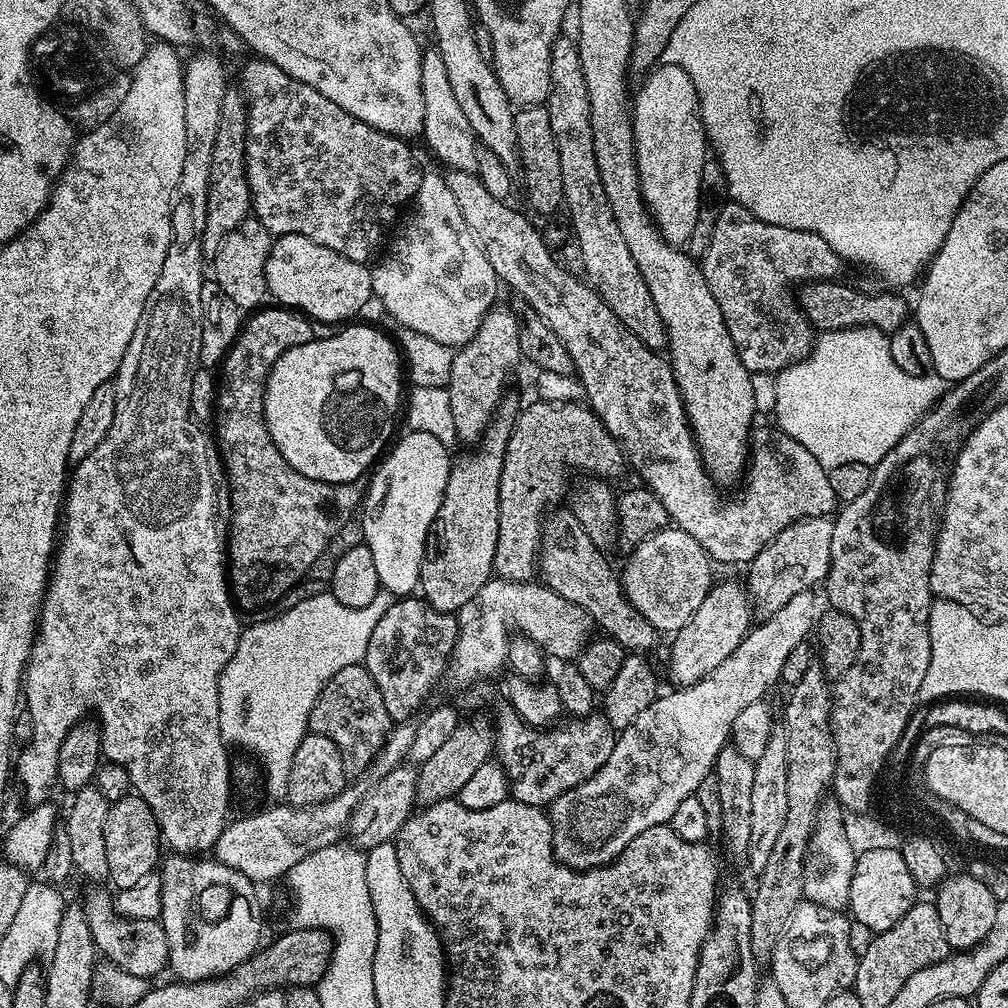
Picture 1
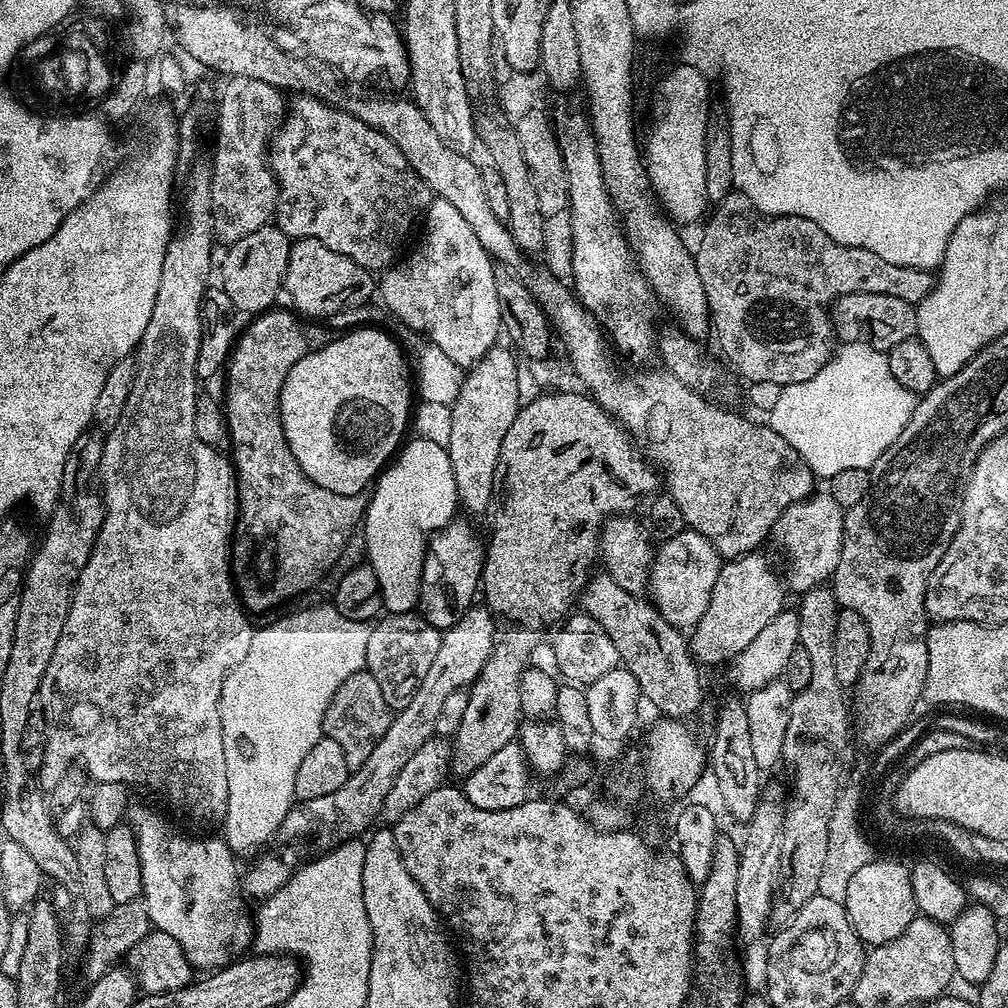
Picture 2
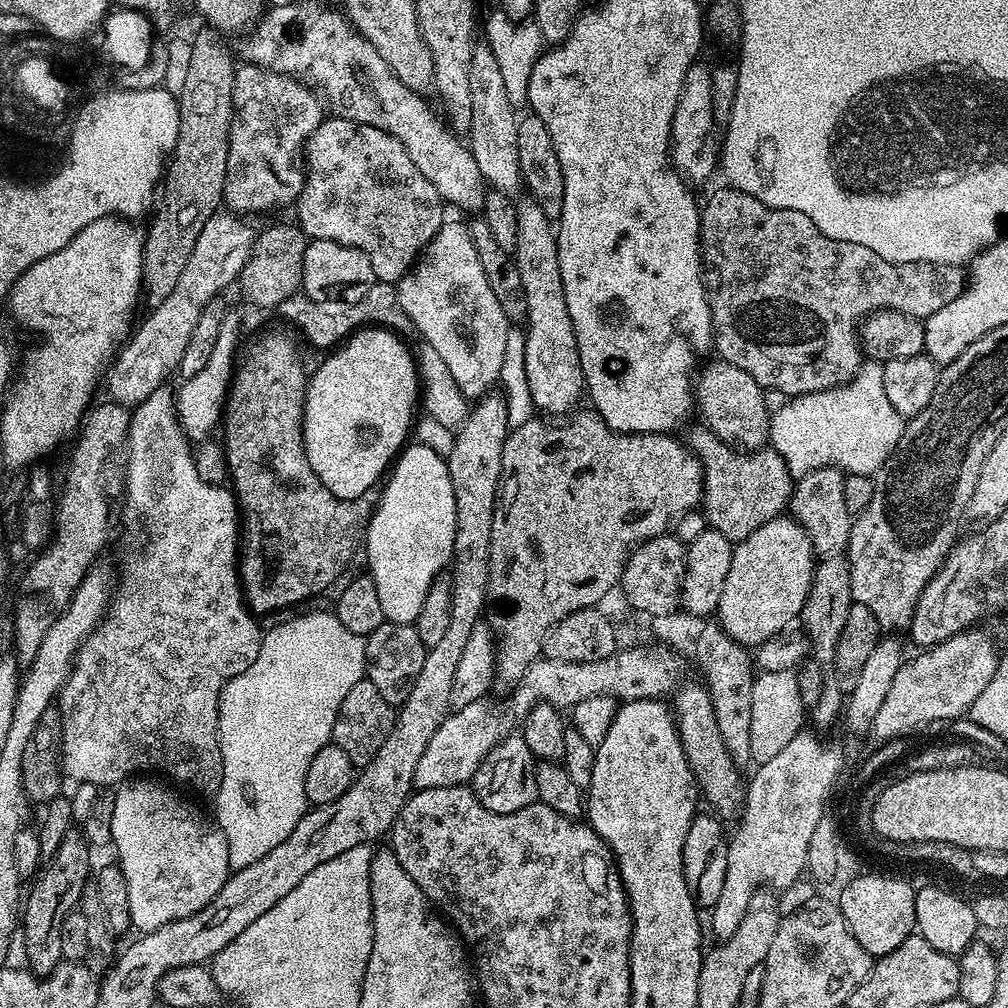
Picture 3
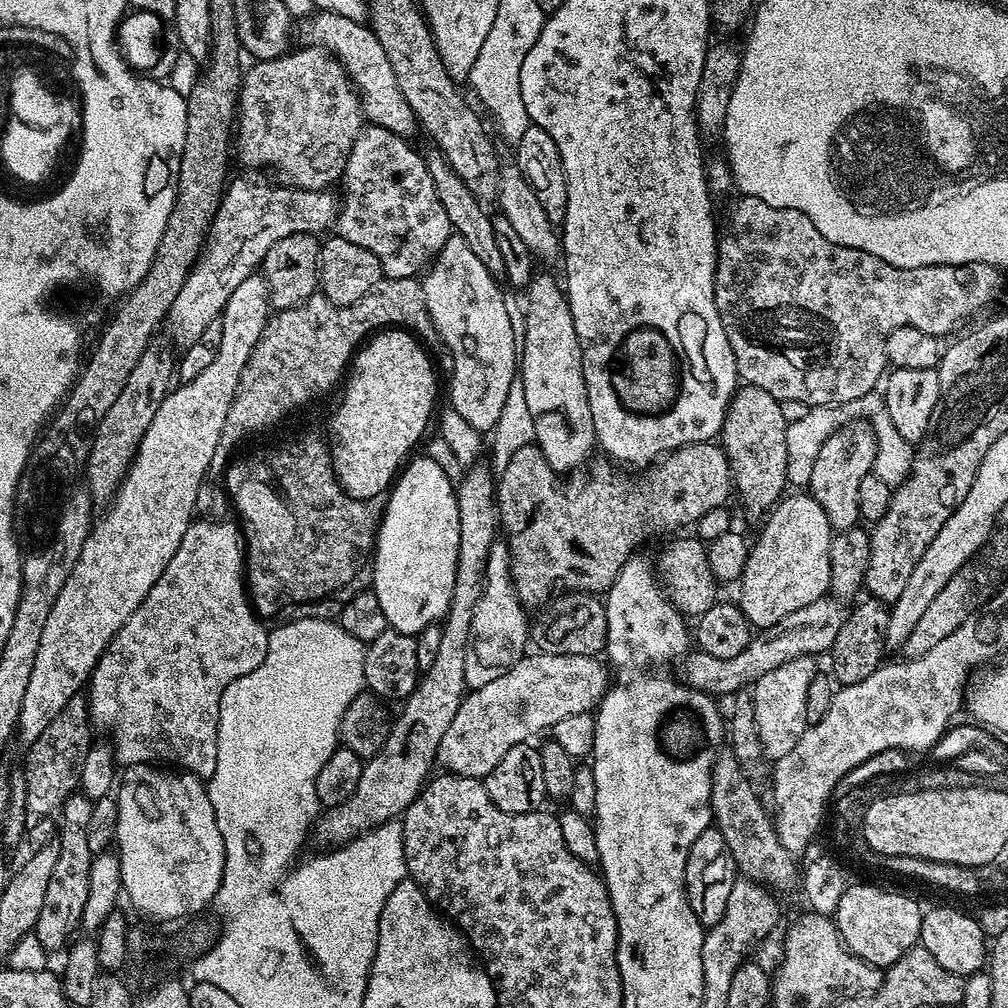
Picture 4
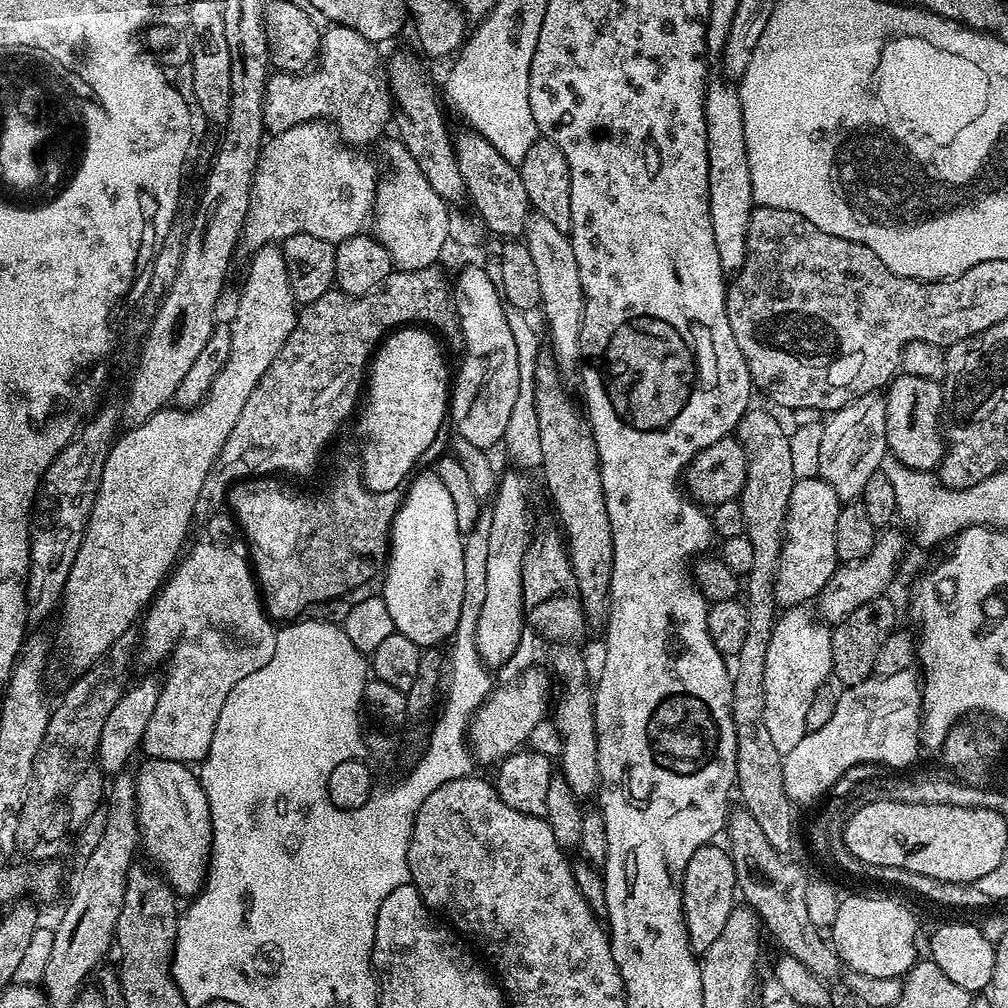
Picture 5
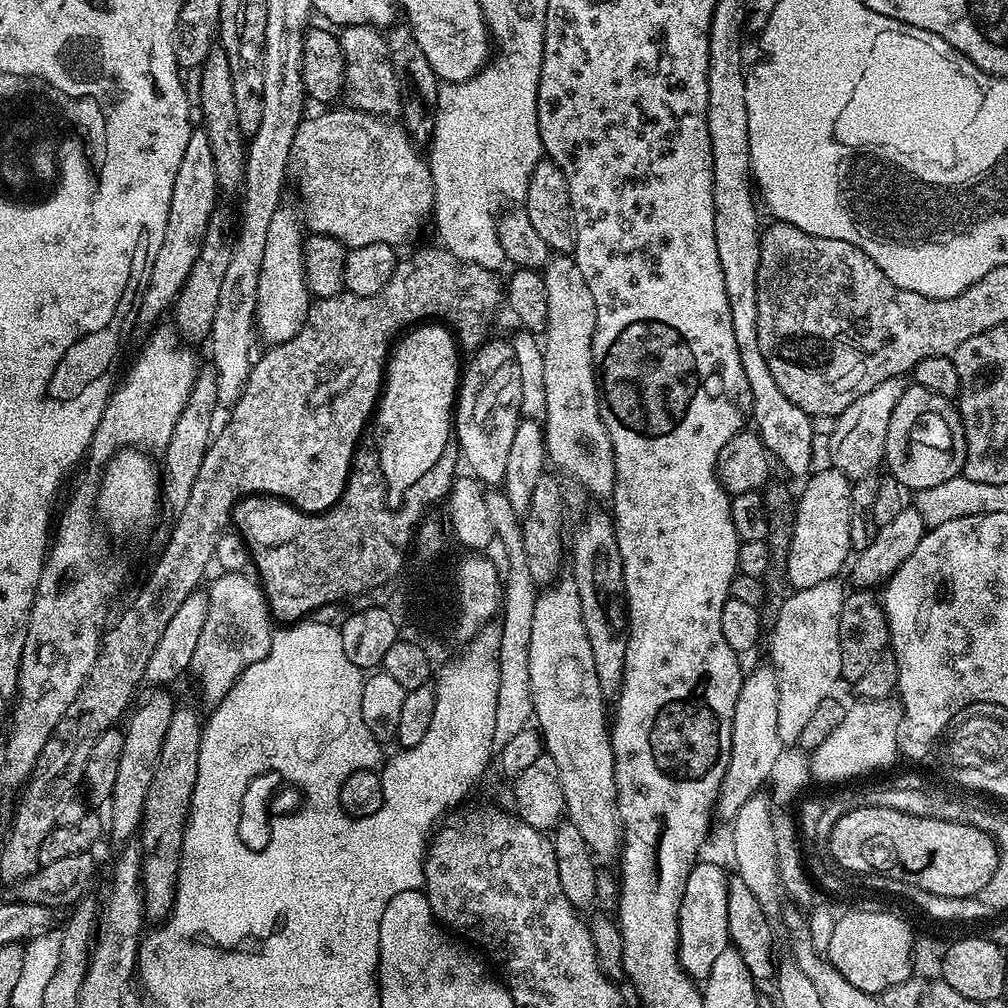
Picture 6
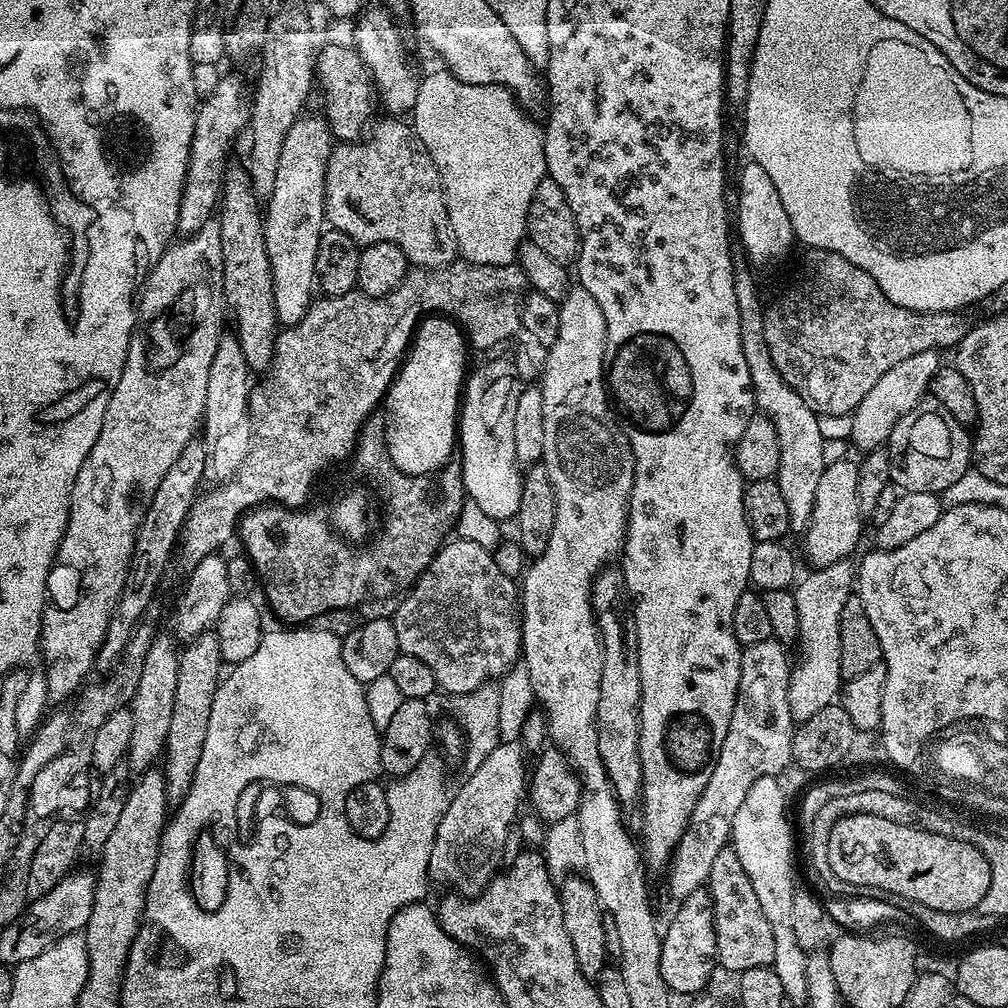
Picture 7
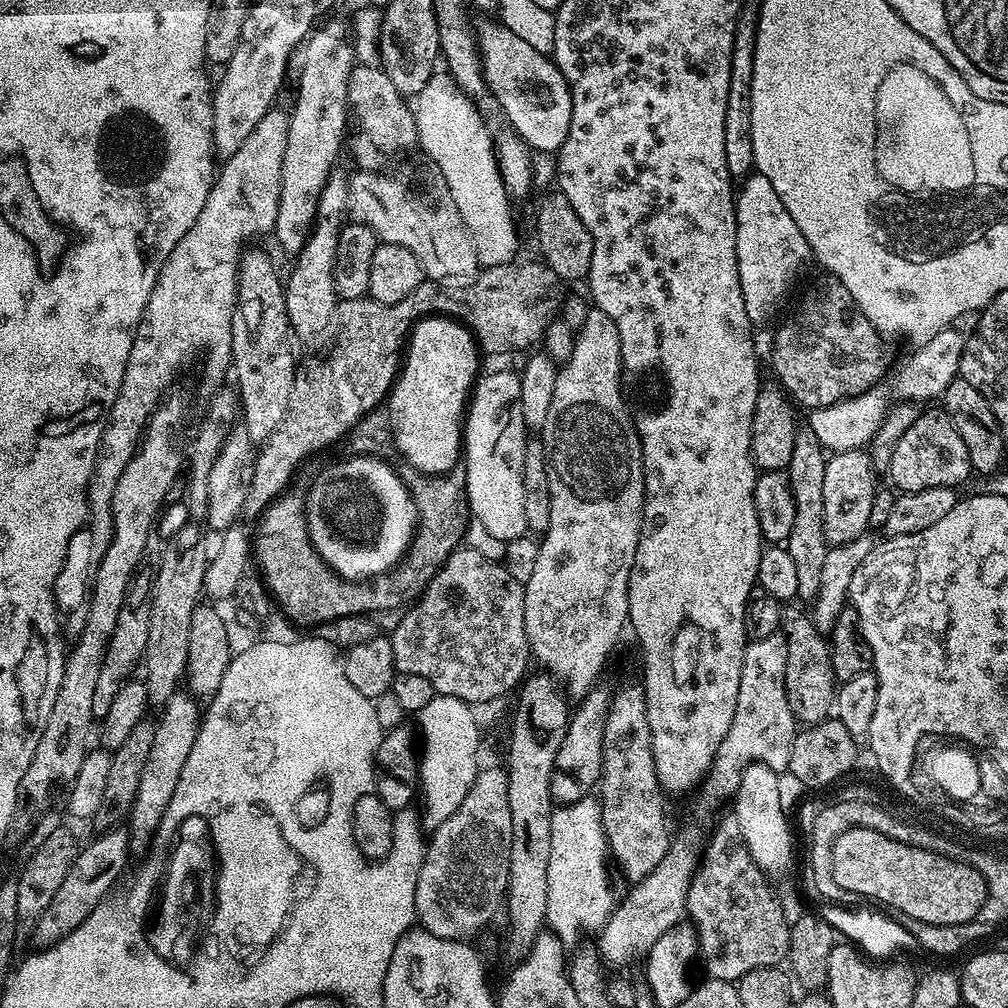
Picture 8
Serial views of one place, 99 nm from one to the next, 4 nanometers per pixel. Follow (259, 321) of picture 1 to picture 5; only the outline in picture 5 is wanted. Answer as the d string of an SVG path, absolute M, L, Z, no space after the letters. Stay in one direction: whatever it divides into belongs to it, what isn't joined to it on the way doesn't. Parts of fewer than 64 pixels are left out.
M356 458L338 461L336 464L336 473L333 474L332 481L330 481L321 492L299 492L298 489L291 488L288 484L291 483L285 482L280 478L258 476L249 478L238 484L233 484L226 497L227 503L232 503L230 512L232 516L235 517L239 531L242 533L242 536L248 539L248 544L252 547L250 564L254 569L254 575L258 585L258 591L262 597L264 610L268 613L269 617L276 622L288 622L293 618L299 617L301 612L306 610L306 606L318 602L326 602L328 599L347 597L358 585L369 581L370 578L380 576L388 558L388 549L392 539L392 520L396 516L396 510L399 508L402 499L399 491L372 492L367 488L364 484L363 476L360 475L359 459Z

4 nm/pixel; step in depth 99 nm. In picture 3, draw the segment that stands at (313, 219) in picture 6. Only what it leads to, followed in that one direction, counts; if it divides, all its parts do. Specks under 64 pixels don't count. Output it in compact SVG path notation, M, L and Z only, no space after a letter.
M221 210L212 215L206 226L202 226L202 234L198 234L198 242L194 242L194 250L190 253L190 262L186 262L186 270L182 270L170 298L147 313L149 316L141 322L140 329L138 324L111 361L106 372L111 403L125 406L141 404L165 383L164 376L177 369L182 362L182 354L186 354L186 342L190 342L194 326L198 326L202 310L221 295L223 288L237 283L250 258L252 243L258 232L244 220L247 219L243 215Z

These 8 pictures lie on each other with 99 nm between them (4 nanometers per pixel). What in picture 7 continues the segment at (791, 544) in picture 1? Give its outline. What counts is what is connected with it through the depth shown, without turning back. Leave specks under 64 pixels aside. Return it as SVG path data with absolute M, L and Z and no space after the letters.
M935 348L922 350L922 354L913 354L911 358L898 362L898 366L886 370L886 374L882 374L882 378L874 382L870 394L866 394L866 398L862 398L855 412L851 413L850 444L860 448L861 453L873 452L876 448L885 447L897 422L929 395L932 380L937 370L942 367L940 356L941 353Z

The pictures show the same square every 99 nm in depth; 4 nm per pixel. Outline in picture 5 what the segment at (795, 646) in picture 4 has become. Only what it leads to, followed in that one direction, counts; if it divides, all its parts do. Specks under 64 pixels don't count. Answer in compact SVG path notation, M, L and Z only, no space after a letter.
M889 526L877 535L870 554L866 554L860 560L850 560L841 563L834 570L830 582L826 582L822 593L824 605L818 608L818 615L823 623L829 626L841 624L841 622L862 602L870 602L870 598L878 598L889 591L892 579L900 568L900 559L904 556L904 536L896 529L896 526Z

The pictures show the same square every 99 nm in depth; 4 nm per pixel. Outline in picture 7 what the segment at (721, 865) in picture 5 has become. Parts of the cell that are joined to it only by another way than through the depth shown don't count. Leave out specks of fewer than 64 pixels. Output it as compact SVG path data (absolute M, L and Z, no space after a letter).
M707 887L694 890L690 895L675 905L676 913L672 921L662 932L660 949L660 969L662 982L666 982L669 992L677 997L695 997L703 993L712 980L712 971L717 971L716 939L712 929L712 899L708 896Z

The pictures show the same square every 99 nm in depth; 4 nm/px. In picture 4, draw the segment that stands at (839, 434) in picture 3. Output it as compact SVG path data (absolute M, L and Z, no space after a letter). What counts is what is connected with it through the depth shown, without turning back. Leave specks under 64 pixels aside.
M869 394L860 400L855 400L843 406L829 406L827 408L814 408L799 401L781 400L782 418L788 421L786 430L786 474L789 485L800 490L805 487L810 478L810 470L814 466L814 458L818 458L818 450L830 434L843 428L853 418L863 418L872 425L872 433L876 435L876 453L872 463L872 472L882 478L882 482L893 486L901 484L912 471L913 445L890 422L890 414L884 405L884 397L880 394Z

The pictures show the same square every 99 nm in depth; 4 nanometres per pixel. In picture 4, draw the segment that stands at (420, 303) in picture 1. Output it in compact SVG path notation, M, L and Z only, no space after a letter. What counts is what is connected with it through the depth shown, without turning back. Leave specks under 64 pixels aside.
M455 234L442 246L430 265L430 270L422 276L426 310L436 328L439 343L444 343L454 358L454 368L450 373L452 381L448 384L450 407L462 414L474 430L481 434L491 433L498 418L502 418L502 406L506 406L506 394L518 379L518 346L514 342L514 330L510 327L510 314L506 314L505 289L499 288L497 277L482 266L478 254L466 246L466 238Z

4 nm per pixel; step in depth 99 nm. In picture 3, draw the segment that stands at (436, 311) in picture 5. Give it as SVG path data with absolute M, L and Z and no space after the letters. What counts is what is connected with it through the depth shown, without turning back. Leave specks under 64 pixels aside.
M380 281L372 284L367 294L356 303L314 302L309 296L297 294L286 298L286 302L280 304L278 315L292 324L297 324L301 334L314 347L328 348L324 350L335 349L361 326L383 326L404 336L415 333L409 316L402 310L401 303L398 302L395 287Z

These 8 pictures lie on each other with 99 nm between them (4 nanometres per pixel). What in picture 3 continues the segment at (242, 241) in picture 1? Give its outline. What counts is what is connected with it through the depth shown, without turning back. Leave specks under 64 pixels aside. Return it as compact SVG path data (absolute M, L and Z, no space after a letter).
M295 223L292 224L272 224L265 232L261 231L256 240L252 243L252 253L238 277L238 289L252 304L257 304L260 308L279 309L286 298L297 295L302 288L302 258L306 258L306 246L309 237Z

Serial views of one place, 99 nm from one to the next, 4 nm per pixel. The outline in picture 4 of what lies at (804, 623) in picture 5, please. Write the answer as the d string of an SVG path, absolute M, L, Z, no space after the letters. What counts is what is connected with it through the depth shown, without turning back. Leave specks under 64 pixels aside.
M799 656L788 662L782 662L770 674L762 674L750 691L754 702L754 722L758 726L758 738L762 740L764 755L775 762L786 758L794 746L798 746L798 738L809 726L806 718L806 690L810 682L818 675L817 661L810 656Z

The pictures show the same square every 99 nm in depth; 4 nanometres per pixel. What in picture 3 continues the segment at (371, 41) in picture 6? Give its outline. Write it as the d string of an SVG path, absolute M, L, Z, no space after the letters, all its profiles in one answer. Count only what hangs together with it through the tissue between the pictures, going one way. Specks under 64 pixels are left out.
M241 63L234 78L232 95L232 129L230 130L230 154L226 158L226 186L224 204L237 214L268 212L271 208L291 205L300 197L305 173L302 171L302 153L310 134L326 118L326 108L321 97L302 80L294 76L278 74L257 64Z

